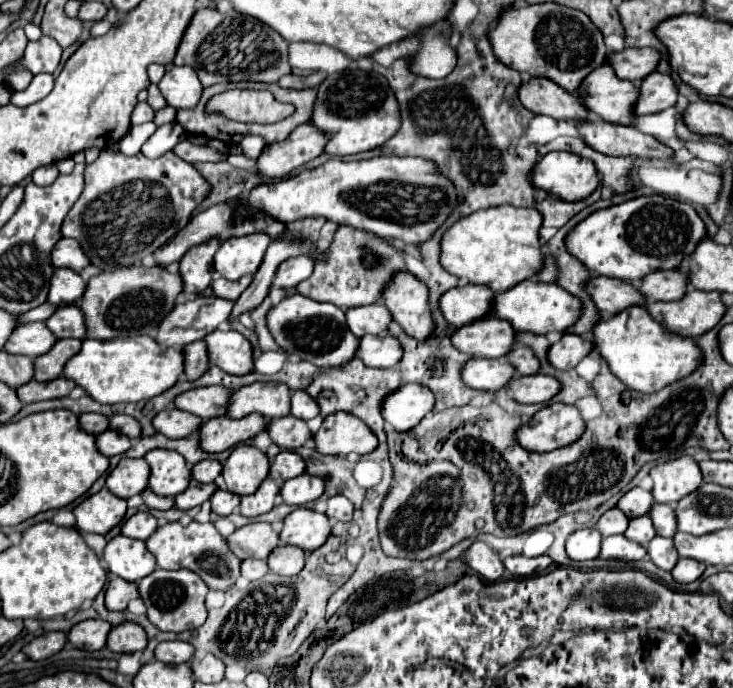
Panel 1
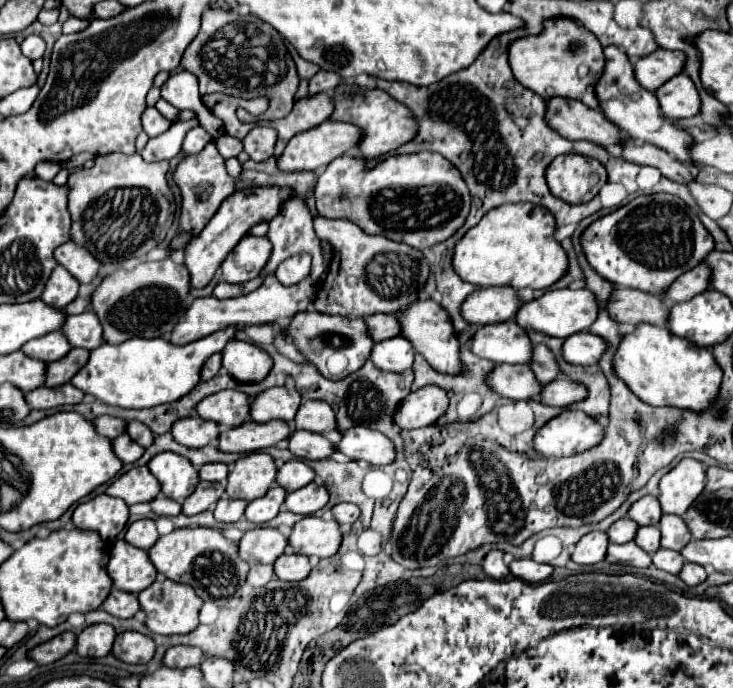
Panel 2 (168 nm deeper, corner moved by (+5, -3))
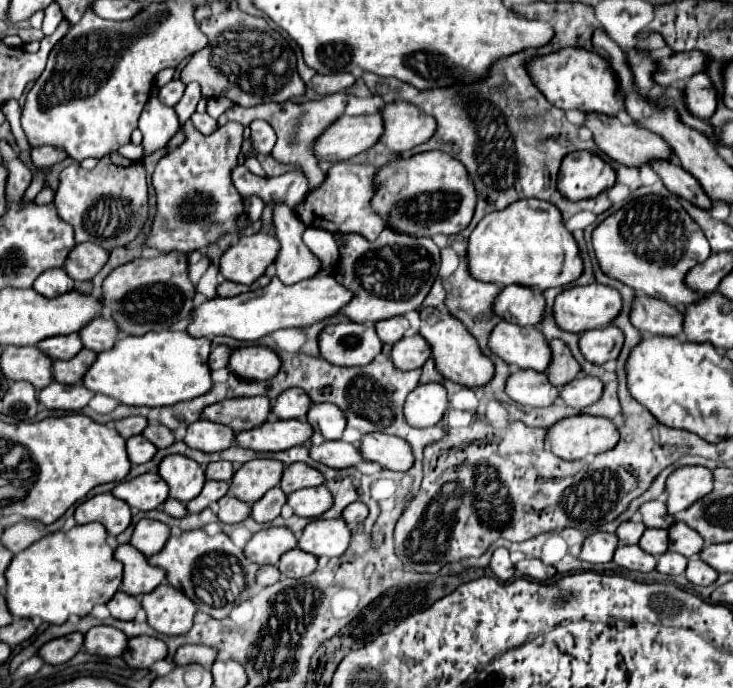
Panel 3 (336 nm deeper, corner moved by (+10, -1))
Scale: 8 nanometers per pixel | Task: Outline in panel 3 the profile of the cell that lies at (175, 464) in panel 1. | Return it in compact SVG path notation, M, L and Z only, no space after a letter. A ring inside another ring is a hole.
M180 454L166 456L158 466L158 474L170 486L170 498L180 502L190 502L196 498L206 482L202 466Z

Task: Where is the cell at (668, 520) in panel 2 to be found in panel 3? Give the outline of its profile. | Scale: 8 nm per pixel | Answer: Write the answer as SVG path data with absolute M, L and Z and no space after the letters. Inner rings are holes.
M676 522L668 532L670 532L670 550L672 552L678 552L686 558L698 556L702 552L704 538L696 530L688 528L688 524Z

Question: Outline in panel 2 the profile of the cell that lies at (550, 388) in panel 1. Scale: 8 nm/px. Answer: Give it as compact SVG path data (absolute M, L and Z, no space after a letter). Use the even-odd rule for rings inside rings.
M557 378L549 384L543 384L539 392L539 402L545 406L569 406L585 398L585 388L569 378Z

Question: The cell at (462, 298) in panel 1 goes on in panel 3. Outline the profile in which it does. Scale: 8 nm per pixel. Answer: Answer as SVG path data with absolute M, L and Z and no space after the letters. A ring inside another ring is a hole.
M508 286L500 292L500 296L496 298L496 314L502 316L502 320L508 320L512 324L520 324L520 326L536 326L542 322L544 318L544 310L546 310L546 300L542 296L540 290L534 288L520 288L520 286Z

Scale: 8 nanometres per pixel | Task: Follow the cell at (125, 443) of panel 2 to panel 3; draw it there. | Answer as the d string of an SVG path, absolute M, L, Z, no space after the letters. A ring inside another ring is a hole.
M134 436L132 440L126 442L126 448L128 448L128 458L132 464L144 464L144 462L150 462L154 458L154 454L158 452L158 448L146 440L144 436Z

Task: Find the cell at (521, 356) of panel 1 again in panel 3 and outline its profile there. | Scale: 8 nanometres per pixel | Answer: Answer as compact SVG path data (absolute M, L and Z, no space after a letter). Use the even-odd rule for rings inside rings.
M552 340L550 348L552 348L552 364L548 366L546 374L552 380L552 384L562 388L570 380L574 380L582 372L582 368L570 354L570 348L566 346L564 340Z

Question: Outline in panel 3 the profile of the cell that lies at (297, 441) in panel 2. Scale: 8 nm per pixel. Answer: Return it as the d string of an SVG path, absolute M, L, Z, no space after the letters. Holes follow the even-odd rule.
M344 440L324 442L322 446L310 446L310 456L320 464L326 464L326 466L338 468L338 470L352 468L364 460L360 450Z

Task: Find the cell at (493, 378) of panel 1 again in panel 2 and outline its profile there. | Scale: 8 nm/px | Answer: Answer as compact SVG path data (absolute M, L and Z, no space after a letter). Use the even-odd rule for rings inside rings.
M497 364L485 376L485 382L493 392L497 392L499 396L509 398L509 400L529 400L533 394L539 394L539 390L541 390L541 384L537 382L537 378L533 376L533 372L527 364Z

